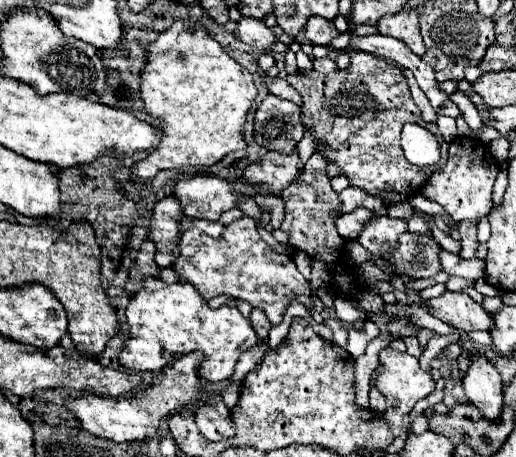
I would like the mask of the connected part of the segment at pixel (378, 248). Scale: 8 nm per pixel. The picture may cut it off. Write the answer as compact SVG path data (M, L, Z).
M372 216L372 220L364 224L358 242L374 256L390 256L392 248L396 248L398 236L406 230L406 220L396 220L390 216Z

